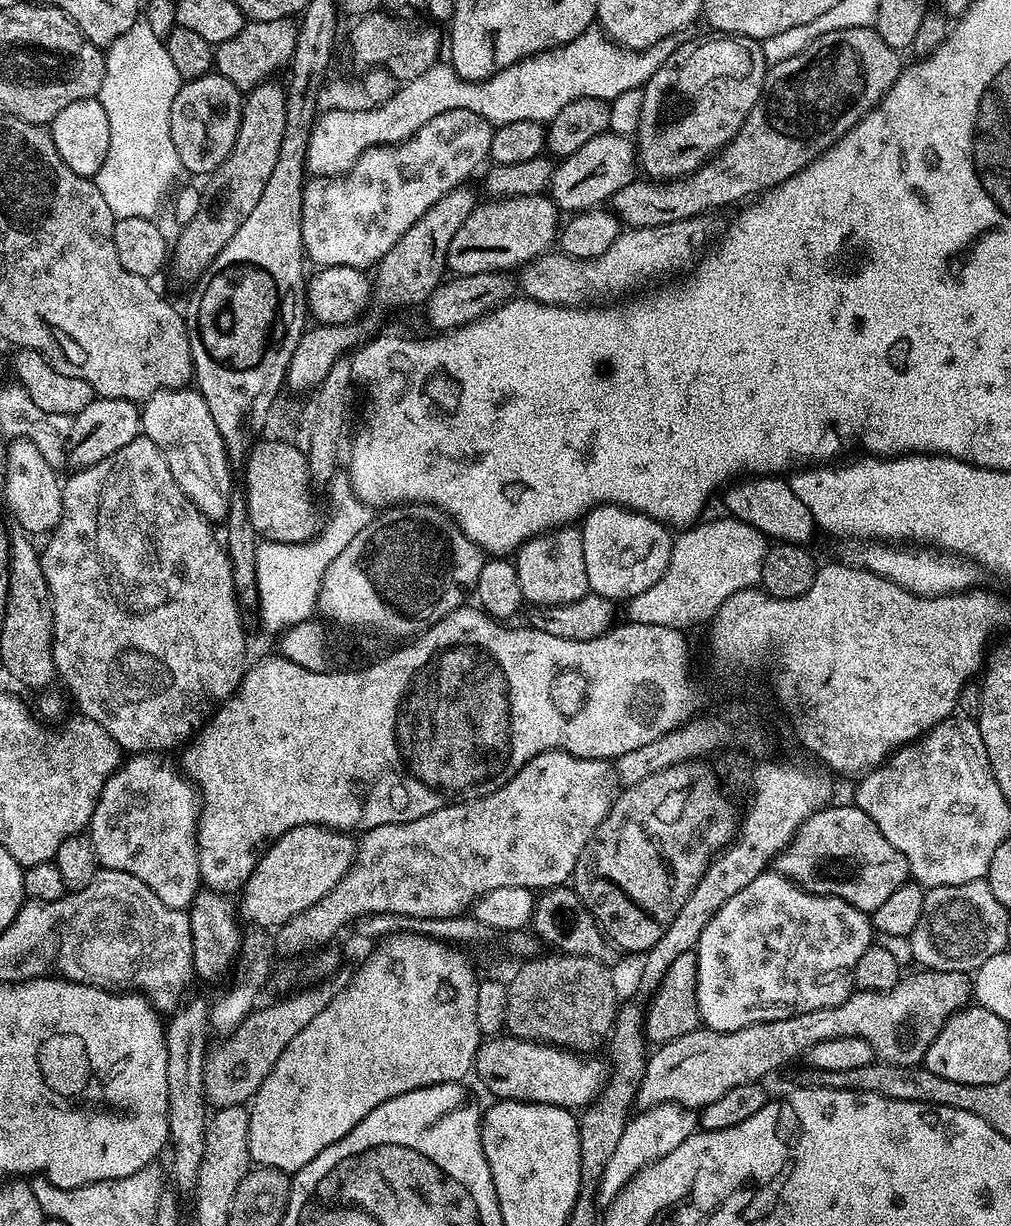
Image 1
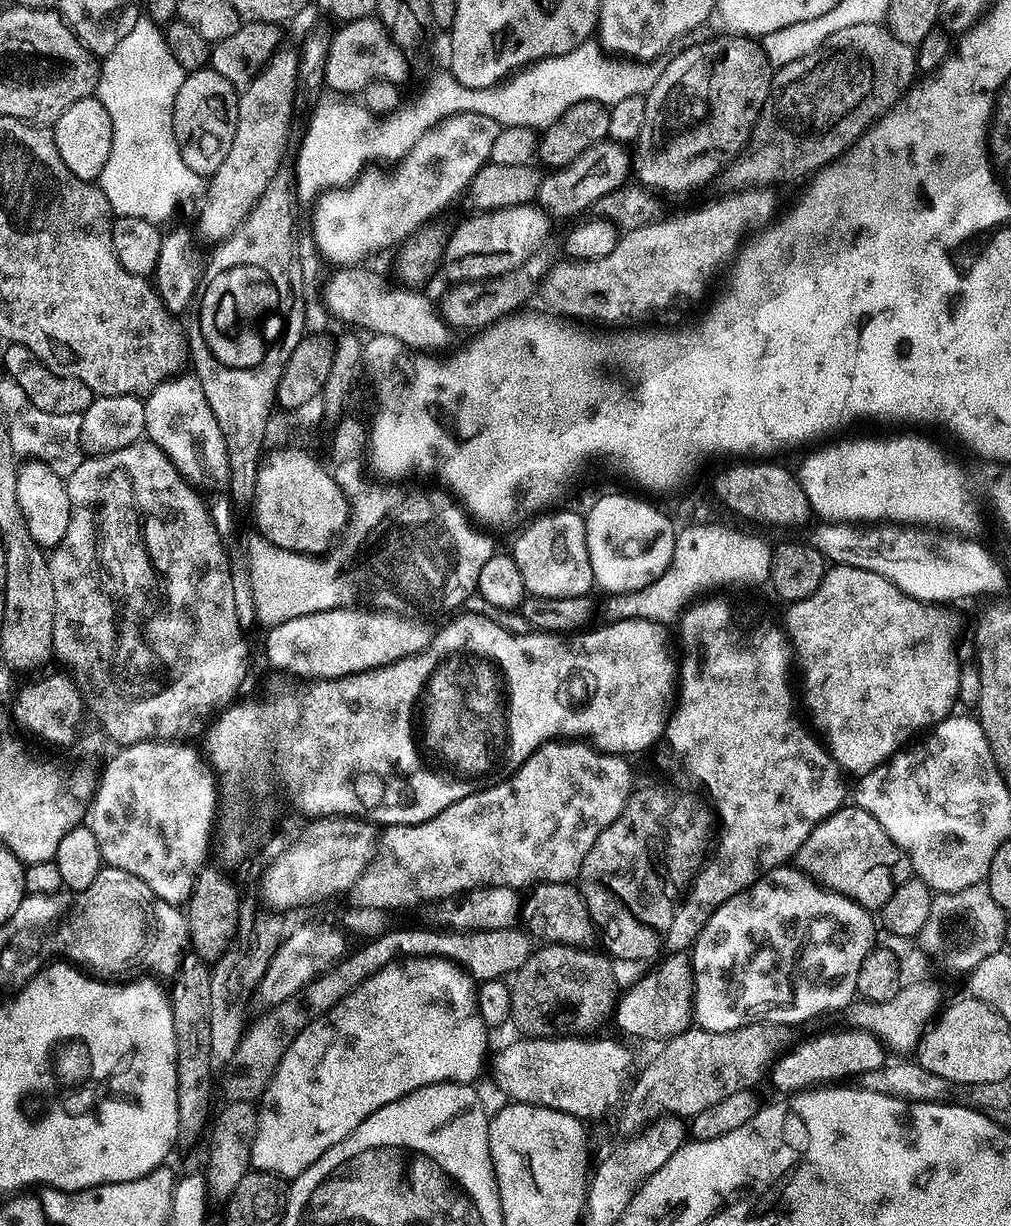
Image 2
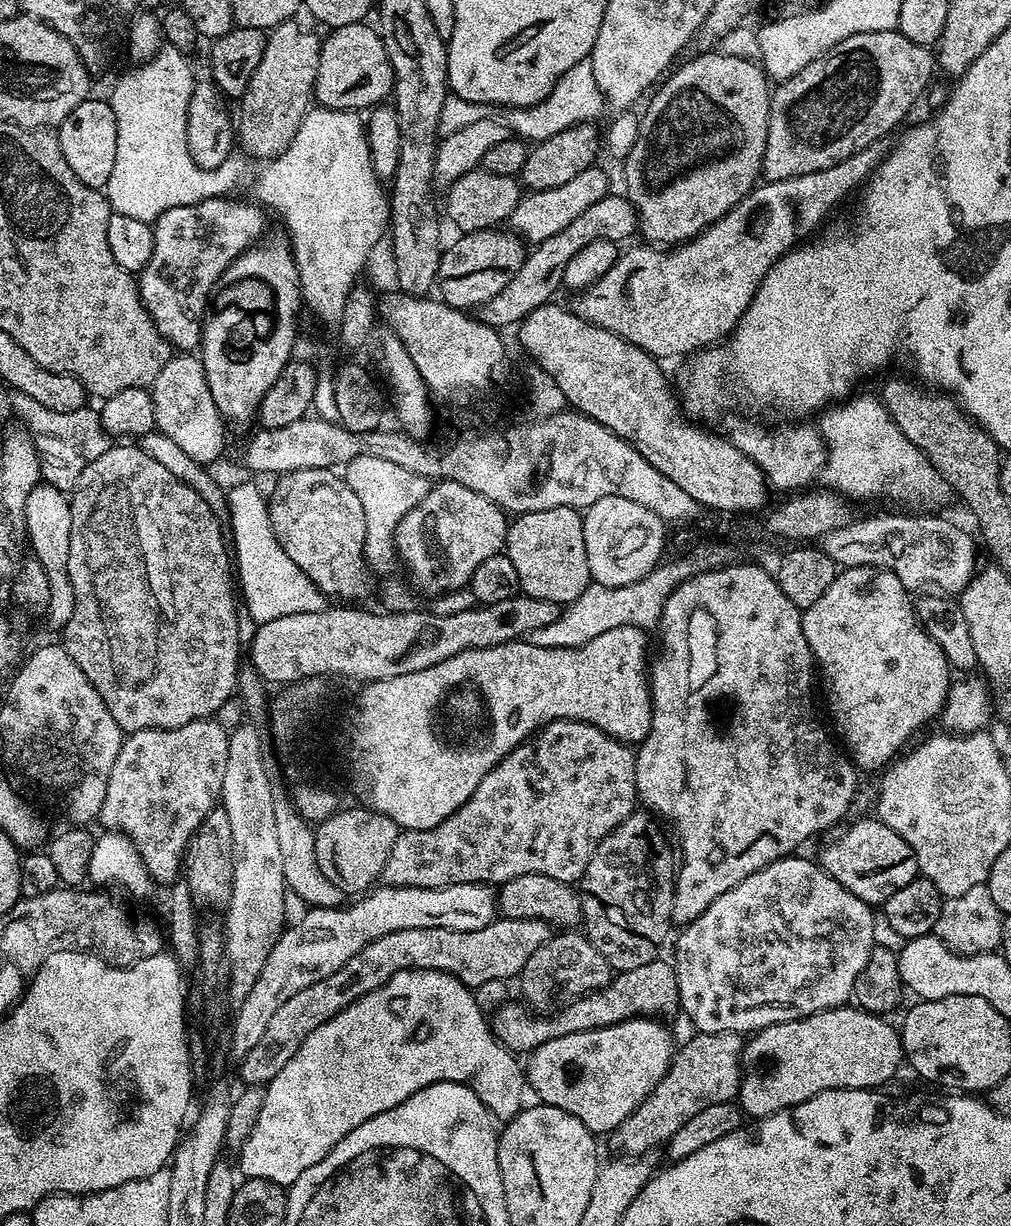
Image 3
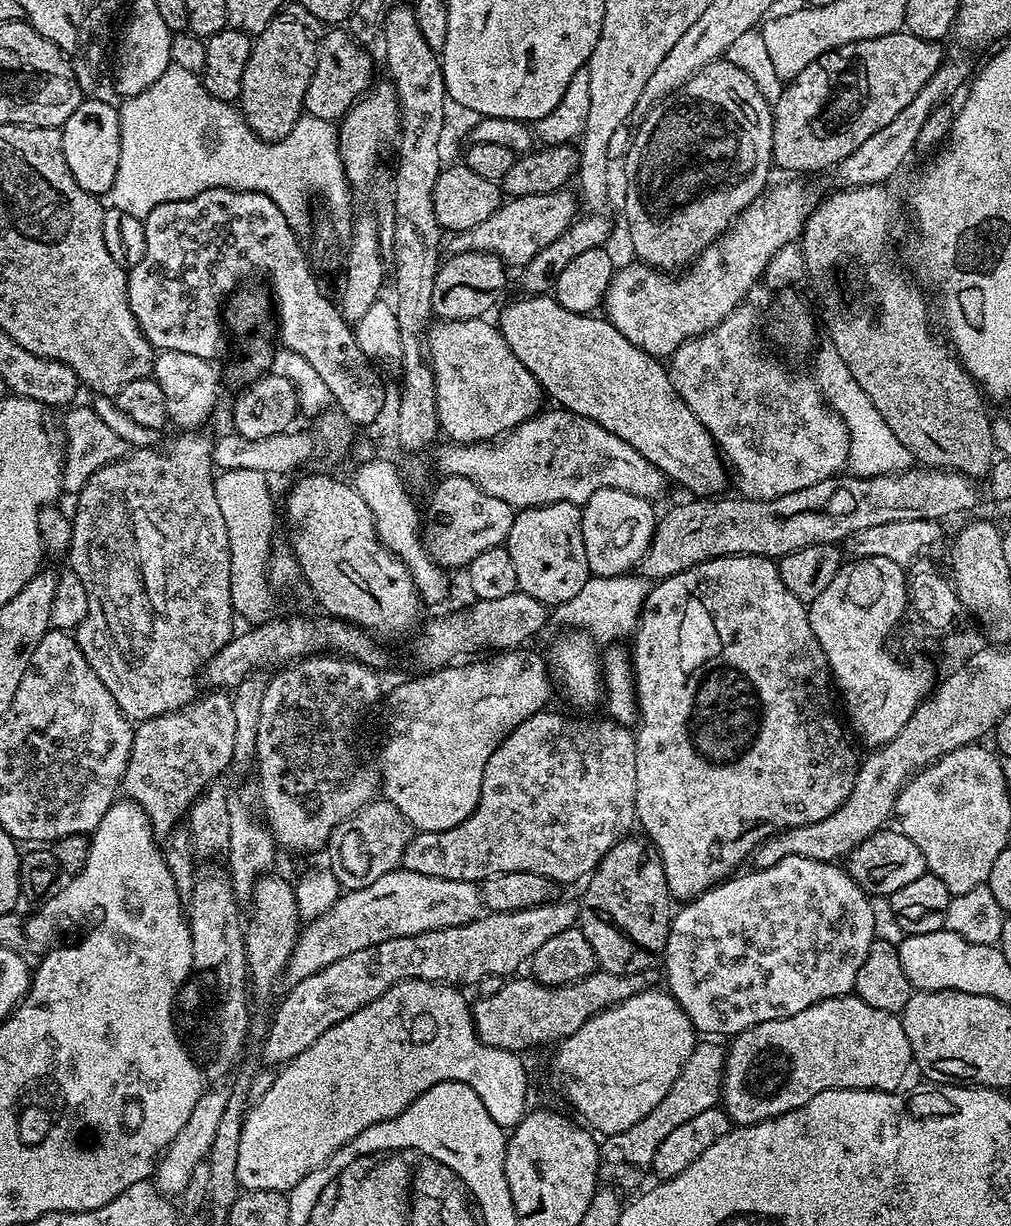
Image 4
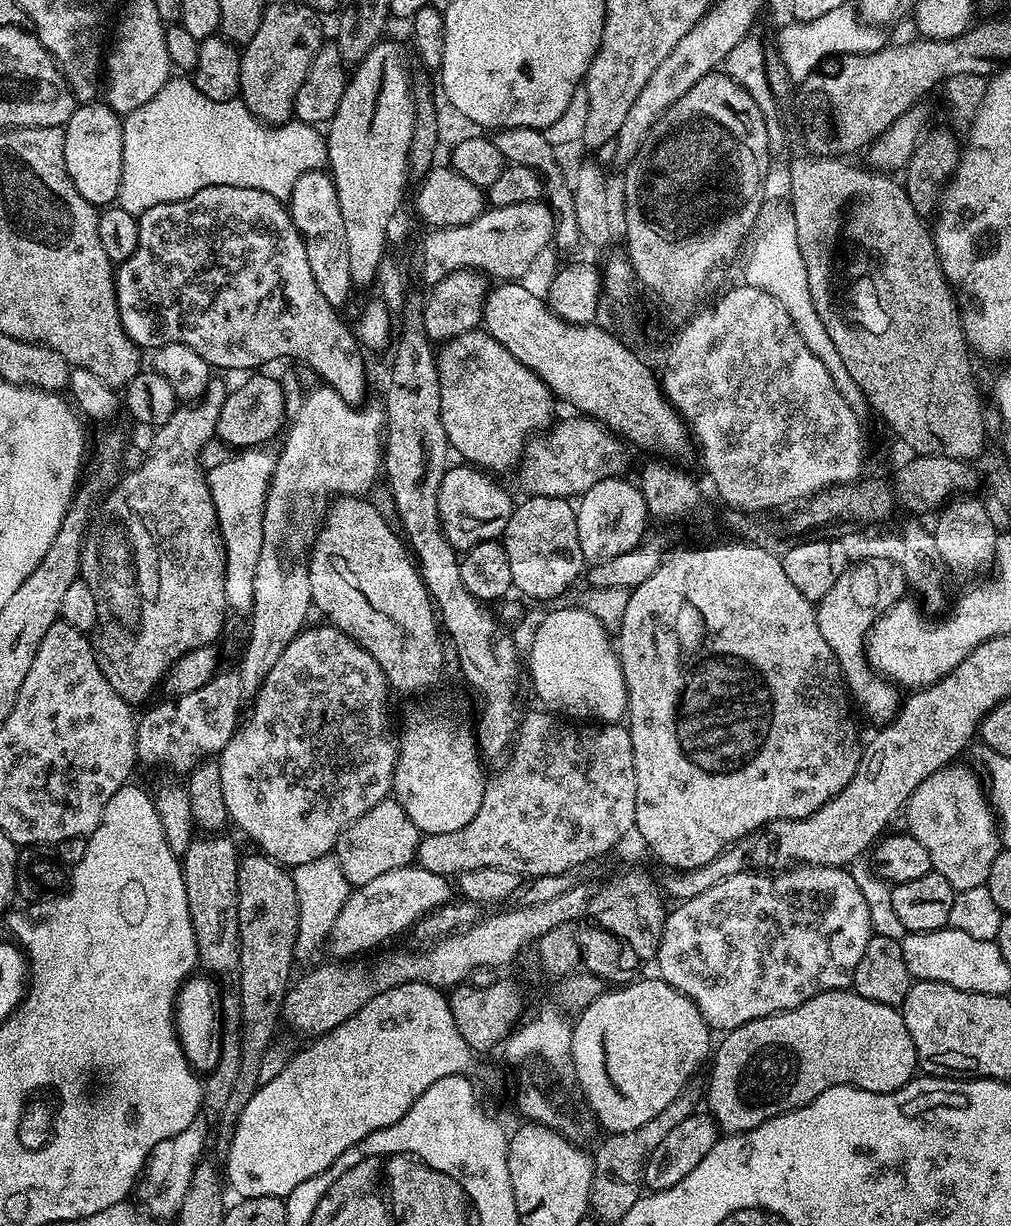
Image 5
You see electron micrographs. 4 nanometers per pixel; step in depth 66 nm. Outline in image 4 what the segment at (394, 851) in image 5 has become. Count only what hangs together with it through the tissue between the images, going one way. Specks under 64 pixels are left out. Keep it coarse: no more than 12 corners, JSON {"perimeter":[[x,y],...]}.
{"perimeter":[[377,798],[330,834],[327,867],[357,892],[401,867],[412,824]]}

